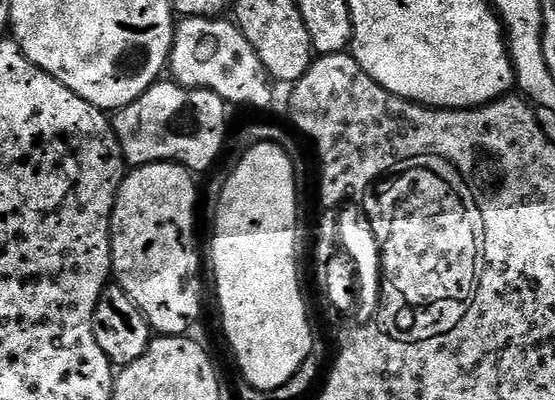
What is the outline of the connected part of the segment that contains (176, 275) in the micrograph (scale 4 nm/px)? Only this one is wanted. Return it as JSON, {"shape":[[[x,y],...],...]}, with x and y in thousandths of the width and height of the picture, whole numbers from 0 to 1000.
{"shape":[[[274,405],[268,415],[243,418],[236,430],[225,433],[223,458],[209,493],[209,515],[202,523],[202,683],[207,713],[222,720],[227,740],[249,760],[249,770],[274,813],[276,828],[288,840],[332,840],[360,795],[360,735],[353,725],[339,725],[339,713],[353,695],[360,675],[360,635],[353,628],[353,455],[344,433],[330,415],[314,405]]]}

